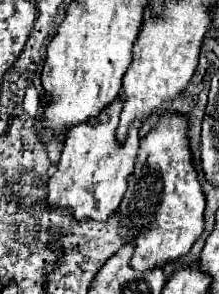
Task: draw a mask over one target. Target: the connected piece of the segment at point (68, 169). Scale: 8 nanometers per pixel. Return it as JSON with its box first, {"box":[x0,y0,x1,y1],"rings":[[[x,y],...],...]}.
{"box":[47,95,141,221],"rings":[[[121,95],[111,103],[111,107],[105,107],[105,111],[101,111],[101,117],[89,119],[83,125],[71,127],[65,139],[61,159],[55,165],[55,173],[51,175],[47,183],[49,203],[71,207],[73,217],[77,221],[81,219],[107,221],[117,211],[123,199],[127,179],[133,173],[133,165],[139,151],[141,121],[137,119],[137,123],[131,123],[125,143],[117,143],[115,131],[119,123],[119,113],[121,113]]]}

